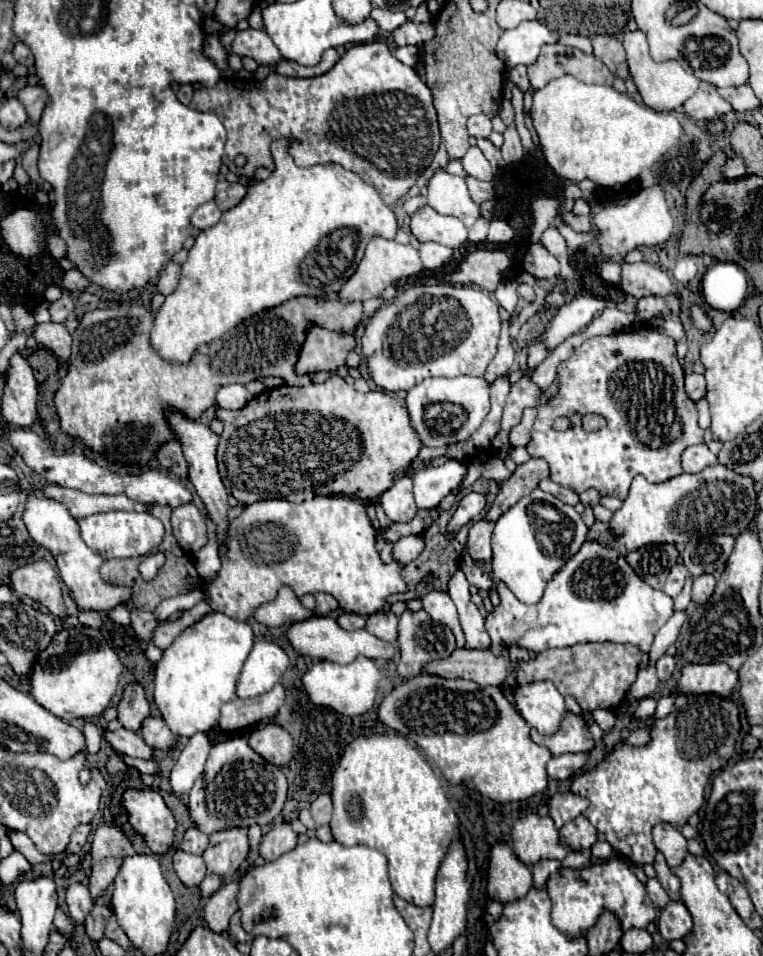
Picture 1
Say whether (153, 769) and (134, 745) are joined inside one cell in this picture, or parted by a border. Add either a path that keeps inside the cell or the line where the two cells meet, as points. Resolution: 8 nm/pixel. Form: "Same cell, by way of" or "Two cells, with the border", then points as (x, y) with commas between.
Two cells, with the border (122, 757), (129, 756), (144, 760), (153, 760)

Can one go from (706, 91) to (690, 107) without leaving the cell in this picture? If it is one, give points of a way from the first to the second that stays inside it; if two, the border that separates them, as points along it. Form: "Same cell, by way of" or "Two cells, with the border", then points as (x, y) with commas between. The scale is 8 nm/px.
Same cell, by way of (700, 101)

